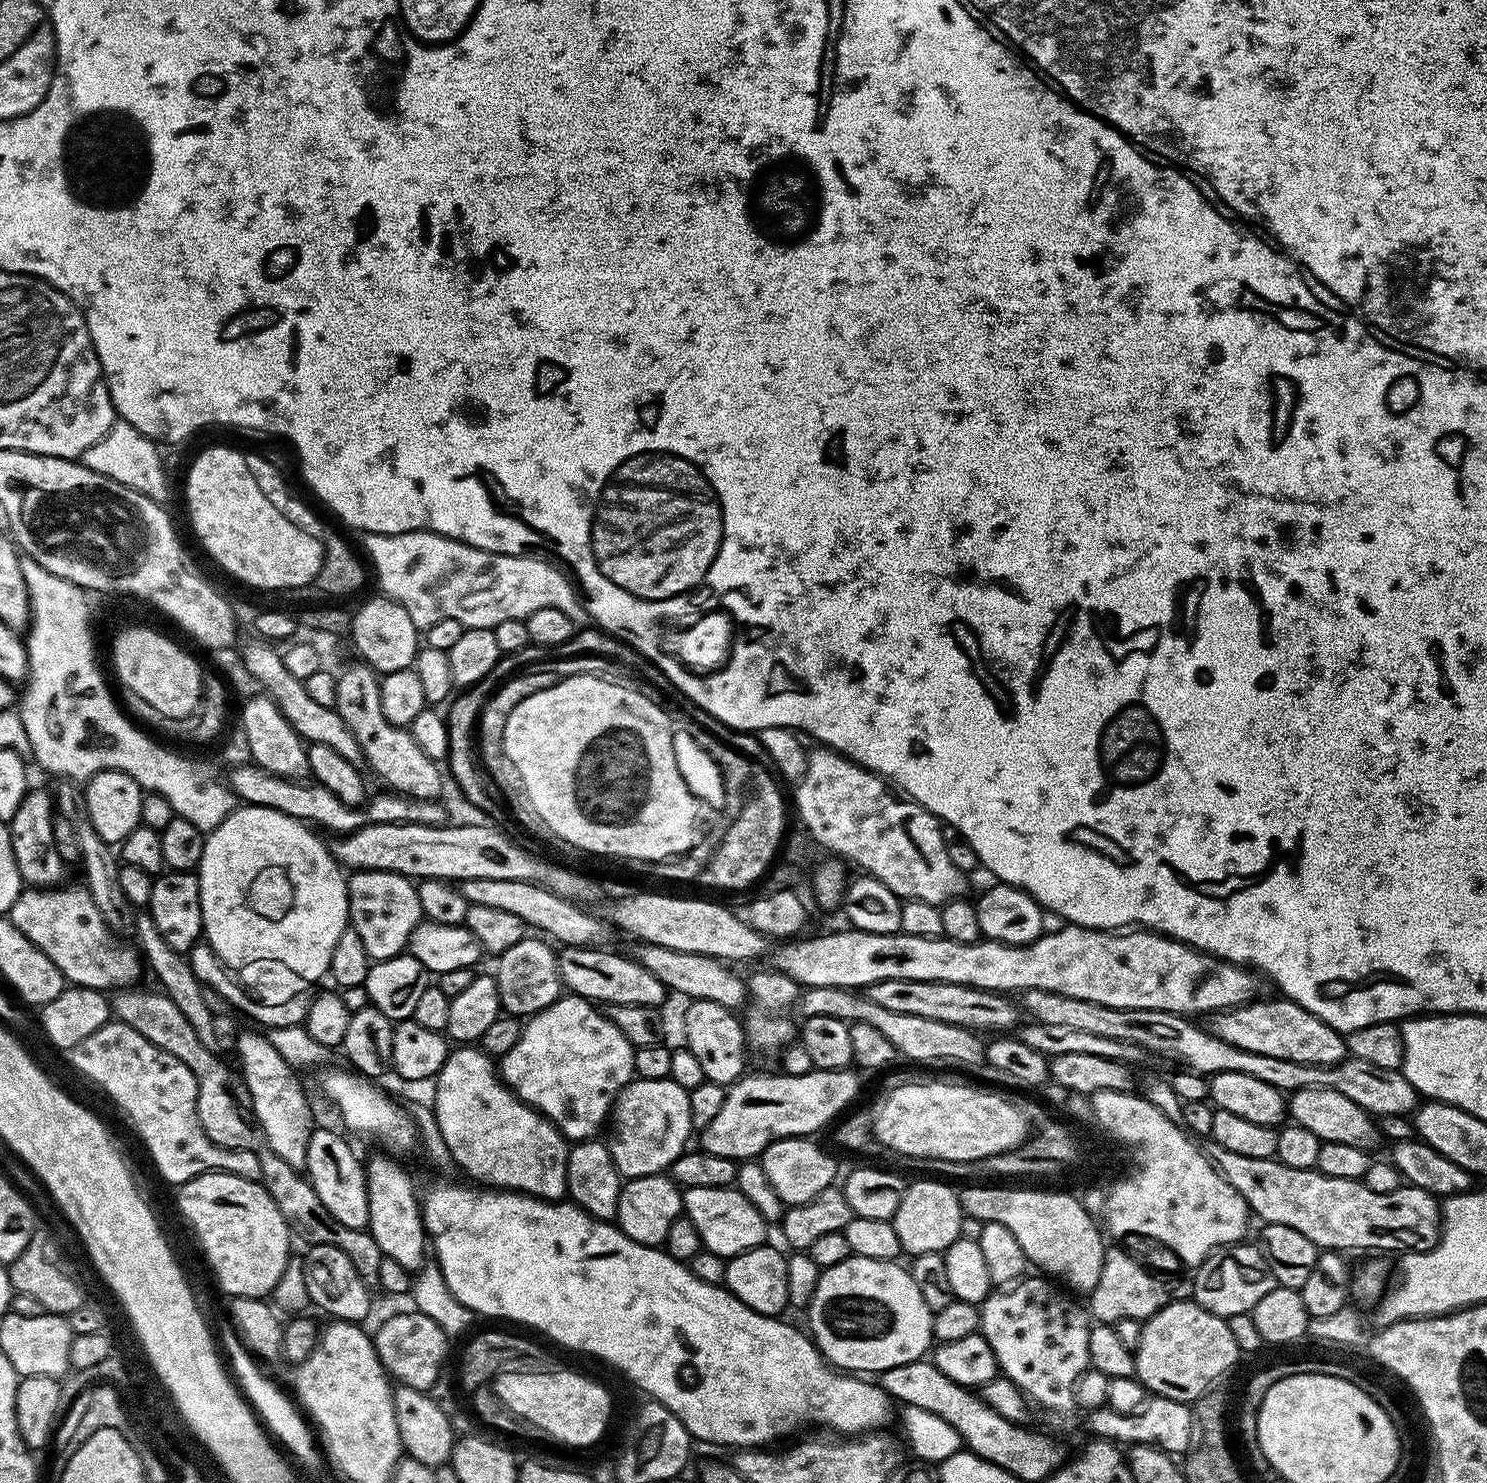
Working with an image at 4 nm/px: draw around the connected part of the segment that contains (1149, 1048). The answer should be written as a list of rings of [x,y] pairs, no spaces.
[[[1030,990],[1023,993],[1022,1008],[1037,1024],[1046,1026],[1070,1026],[1070,1030],[1083,1030],[1098,1034],[1098,1038],[1114,1038],[1122,1042],[1137,1044],[1145,1053],[1157,1052],[1172,1060],[1181,1060],[1185,1069],[1201,1074],[1217,1072],[1237,1072],[1250,1074],[1250,1078],[1262,1078],[1279,1092],[1291,1094],[1303,1088],[1333,1088],[1338,1094],[1346,1094],[1350,1102],[1358,1102],[1362,1110],[1373,1117],[1403,1116],[1415,1113],[1418,1094],[1414,1086],[1400,1070],[1382,1070],[1371,1062],[1345,1058],[1340,1064],[1330,1068],[1319,1068],[1298,1062],[1286,1062],[1286,1058],[1270,1058],[1270,1054],[1254,1054],[1250,1050],[1238,1050],[1222,1038],[1214,1038],[1199,1023],[1178,1012],[1163,1012],[1149,1008],[1111,1008],[1098,1002],[1086,1002],[1082,998],[1066,998],[1064,994],[1054,994],[1046,990]]]

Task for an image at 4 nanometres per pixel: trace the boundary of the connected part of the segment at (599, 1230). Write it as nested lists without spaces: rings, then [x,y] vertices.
[[[467,1183],[464,1184],[448,1184],[445,1188],[432,1188],[425,1194],[425,1196],[424,1194],[422,1196],[422,1215],[424,1228],[427,1232],[427,1239],[430,1241],[431,1251],[436,1251],[436,1256],[434,1256],[435,1263],[440,1265],[441,1272],[445,1276],[446,1286],[448,1286],[450,1291],[453,1292],[454,1298],[462,1303],[463,1306],[468,1307],[469,1310],[475,1314],[479,1314],[480,1316],[501,1316],[504,1320],[517,1320],[520,1324],[529,1324],[530,1327],[537,1328],[540,1332],[545,1332],[550,1339],[557,1340],[558,1343],[565,1344],[568,1348],[577,1348],[580,1352],[589,1352],[590,1355],[597,1356],[598,1359],[605,1360],[608,1364],[613,1364],[622,1375],[629,1376],[629,1378],[632,1379],[642,1391],[649,1392],[649,1394],[652,1395],[649,1397],[651,1397],[655,1403],[661,1404],[670,1409],[670,1411],[672,1411],[674,1415],[684,1423],[686,1430],[697,1441],[705,1440],[708,1444],[725,1444],[725,1446],[728,1447],[728,1450],[743,1450],[746,1448],[760,1450],[765,1446],[771,1445],[768,1443],[770,1443],[772,1439],[780,1440],[783,1436],[788,1436],[791,1432],[796,1432],[799,1428],[806,1427],[807,1424],[817,1424],[817,1426],[820,1427],[817,1429],[831,1430],[833,1433],[843,1434],[848,1438],[855,1438],[861,1434],[887,1429],[887,1424],[890,1423],[891,1420],[894,1420],[894,1401],[892,1397],[885,1394],[884,1389],[880,1387],[879,1383],[872,1381],[871,1384],[871,1382],[868,1381],[871,1379],[861,1378],[859,1375],[849,1374],[844,1370],[837,1370],[825,1360],[824,1355],[820,1352],[820,1349],[817,1348],[815,1340],[812,1339],[807,1331],[801,1330],[801,1332],[799,1332],[794,1325],[787,1324],[787,1322],[784,1321],[784,1318],[763,1316],[754,1310],[750,1310],[750,1306],[746,1306],[737,1296],[735,1296],[734,1293],[728,1291],[727,1288],[723,1286],[710,1286],[706,1282],[700,1281],[699,1278],[694,1278],[694,1274],[689,1268],[687,1268],[687,1266],[679,1260],[670,1258],[667,1252],[661,1250],[659,1247],[634,1242],[615,1223],[607,1220],[597,1220],[595,1216],[588,1215],[587,1212],[583,1212],[579,1206],[571,1202],[539,1200],[536,1196],[525,1196],[523,1192],[509,1192],[507,1190],[497,1190],[487,1186],[469,1186]]]

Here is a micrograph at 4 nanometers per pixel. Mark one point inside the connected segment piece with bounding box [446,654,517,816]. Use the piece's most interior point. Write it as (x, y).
(463, 715)

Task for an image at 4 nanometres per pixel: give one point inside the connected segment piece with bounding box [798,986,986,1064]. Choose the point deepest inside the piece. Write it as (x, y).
(916, 1038)

